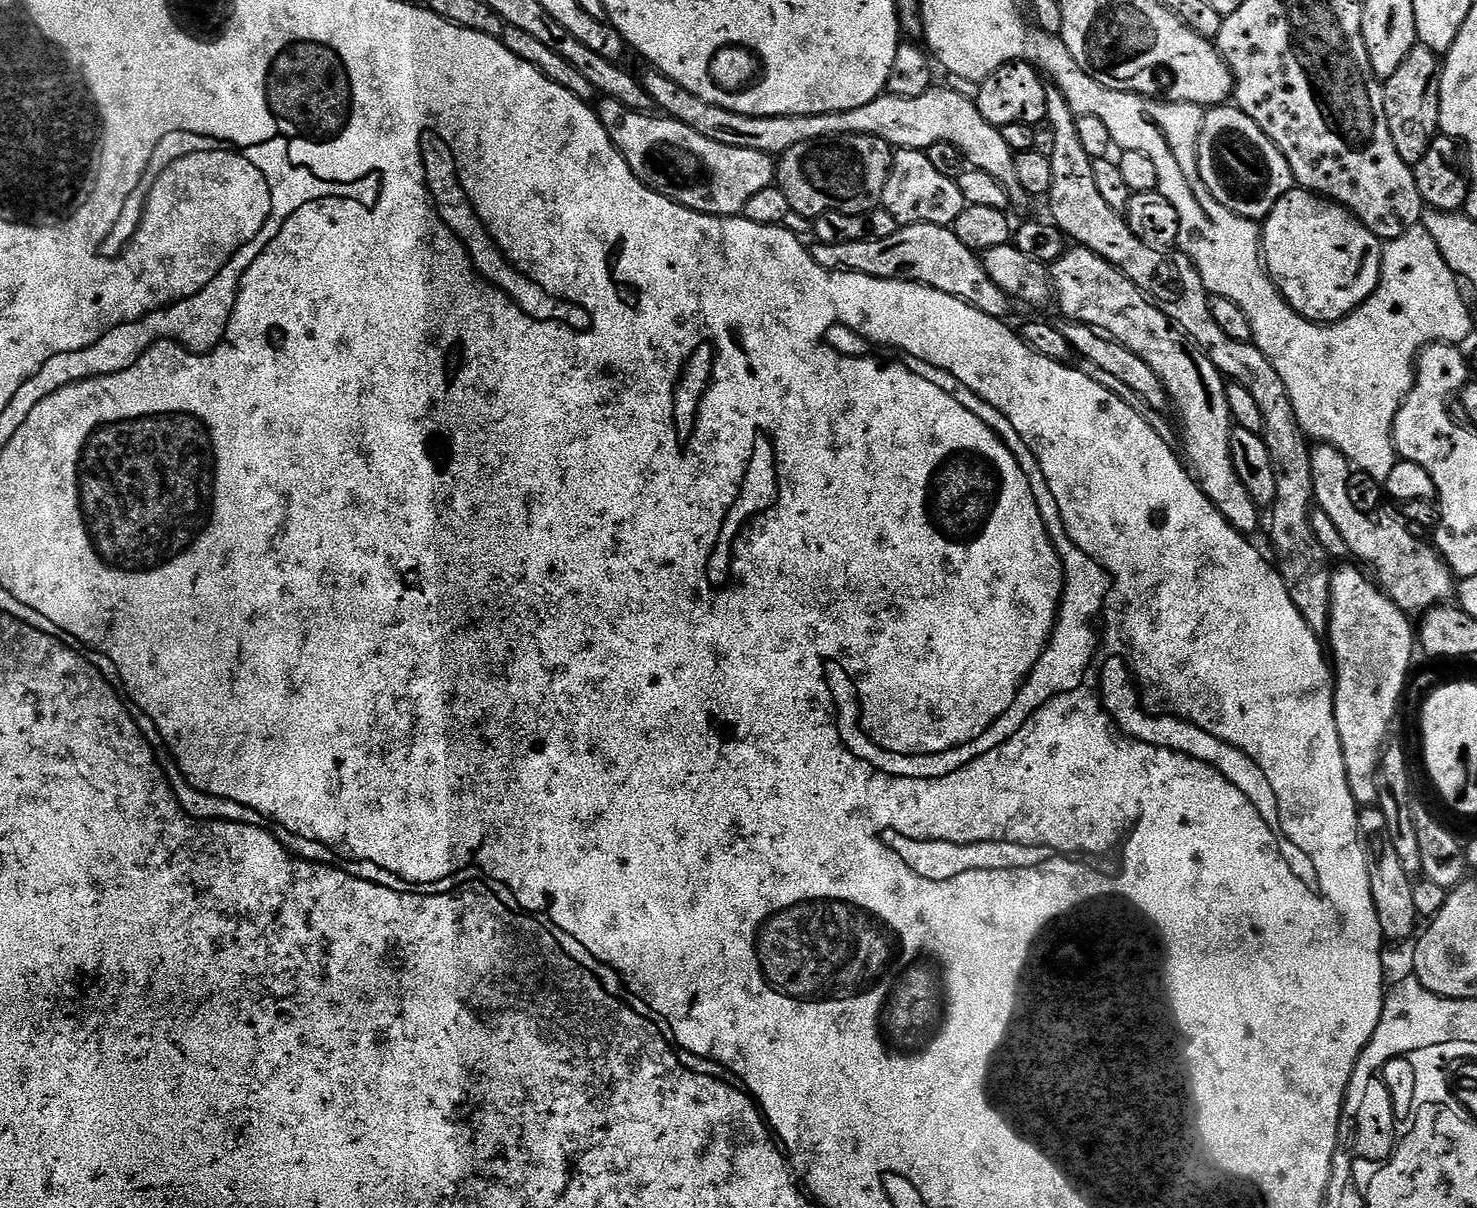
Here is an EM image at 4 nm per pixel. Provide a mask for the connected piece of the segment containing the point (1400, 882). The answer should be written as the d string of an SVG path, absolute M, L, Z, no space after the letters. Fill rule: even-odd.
M1364 806L1358 812L1358 826L1360 827L1360 839L1365 852L1375 854L1370 860L1368 873L1370 874L1370 894L1374 894L1374 906L1378 910L1378 922L1382 926L1382 934L1385 941L1399 942L1411 941L1412 931L1416 928L1418 915L1414 906L1414 894L1412 888L1414 880L1402 870L1402 865L1394 851L1390 834L1387 833L1384 811L1379 806Z

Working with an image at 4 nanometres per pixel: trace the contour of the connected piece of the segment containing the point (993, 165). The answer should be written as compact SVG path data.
M648 70L648 73L642 76L642 83L653 105L663 115L690 126L690 130L698 130L702 138L722 142L724 146L758 150L770 157L779 158L783 152L790 150L790 146L798 142L859 132L882 138L887 144L892 145L893 149L927 150L938 142L950 142L950 146L958 149L969 165L973 164L978 171L985 172L994 183L1001 184L1014 203L1020 204L1026 200L1026 193L1022 190L1016 173L1016 153L1010 146L1006 146L1006 138L1002 138L1000 129L986 122L986 118L982 118L975 99L968 97L967 100L962 93L955 92L952 88L933 86L926 94L918 94L918 98L881 94L866 102L866 106L858 106L845 112L805 116L751 116L726 110L722 106L714 106L698 98L698 94L690 94L690 90L678 86L678 82L674 82L666 74L655 70Z

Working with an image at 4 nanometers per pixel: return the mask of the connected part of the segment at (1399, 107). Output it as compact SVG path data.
M1417 43L1410 50L1406 62L1394 70L1390 79L1383 81L1386 126L1390 126L1390 138L1394 138L1394 150L1402 162L1415 166L1440 132L1440 70L1441 57L1426 45Z

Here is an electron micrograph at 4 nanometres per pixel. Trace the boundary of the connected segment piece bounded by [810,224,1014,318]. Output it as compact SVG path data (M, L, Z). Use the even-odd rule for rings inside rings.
M905 224L897 232L890 234L890 238L837 244L816 242L813 245L810 251L814 262L831 272L857 272L883 280L908 280L911 284L924 284L934 290L942 290L942 294L967 300L978 310L982 310L982 314L997 318L1007 317L1007 312L1014 307L1012 297L998 290L994 282L990 282L990 274L986 274L980 256L962 246L951 227Z

